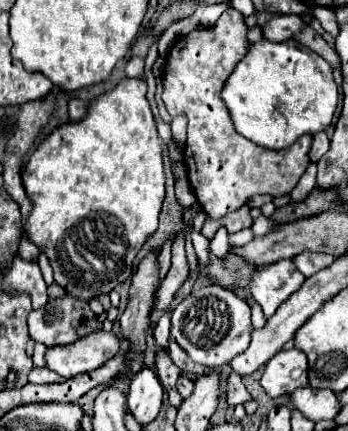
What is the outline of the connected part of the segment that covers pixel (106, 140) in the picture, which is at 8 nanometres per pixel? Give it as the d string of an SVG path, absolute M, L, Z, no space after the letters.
M141 77L141 79L123 79L115 89L111 89L111 91L95 97L89 103L85 119L81 119L77 123L63 123L51 135L47 135L45 141L33 151L33 155L29 157L29 163L27 163L25 171L23 171L23 185L25 185L27 195L33 201L33 211L31 211L31 217L27 219L25 231L27 231L29 239L37 247L43 247L43 251L47 253L47 257L51 261L51 267L55 271L55 281L59 285L63 285L67 293L83 297L83 299L91 299L91 297L99 297L101 293L109 293L113 287L117 287L119 283L123 283L125 279L131 277L133 257L143 247L145 239L151 233L155 233L155 229L157 229L157 217L159 217L159 211L161 211L161 203L165 199L163 149L165 149L165 143L161 141L161 137L157 133L157 121L153 117L151 103L147 101L147 79Z

